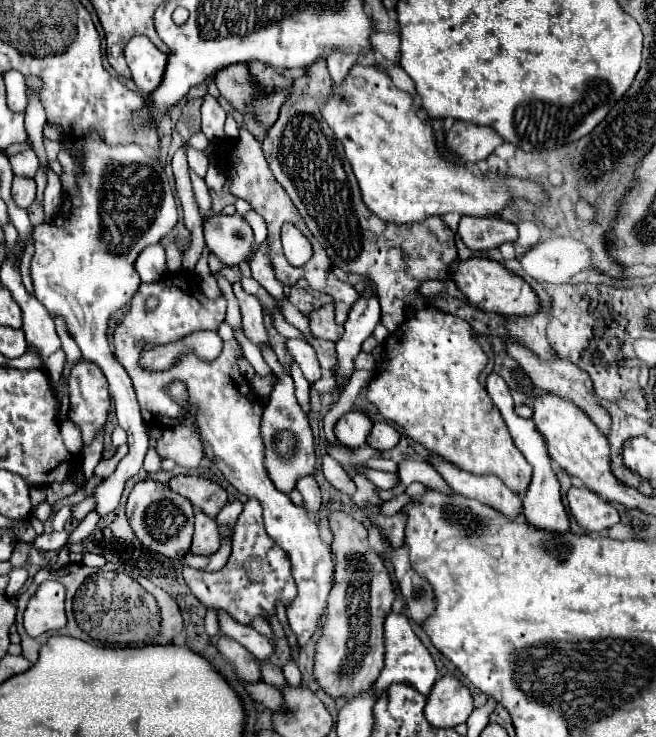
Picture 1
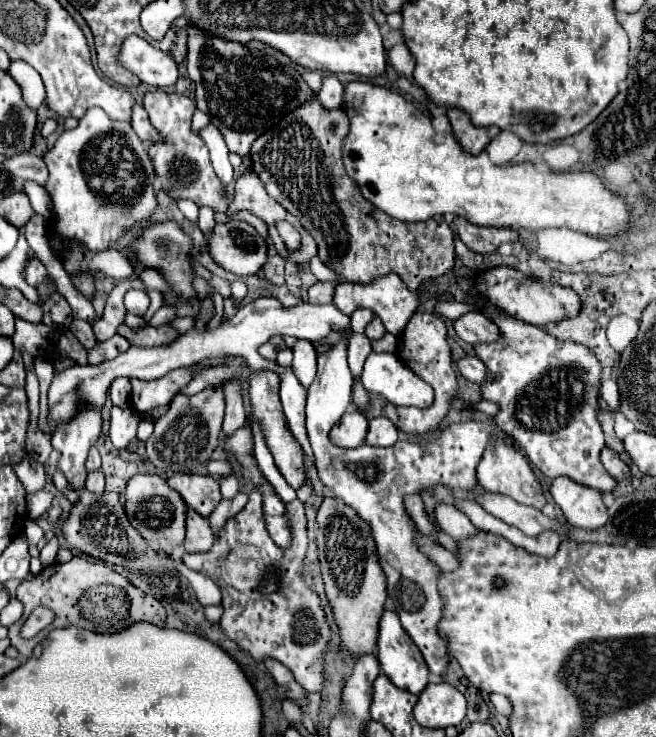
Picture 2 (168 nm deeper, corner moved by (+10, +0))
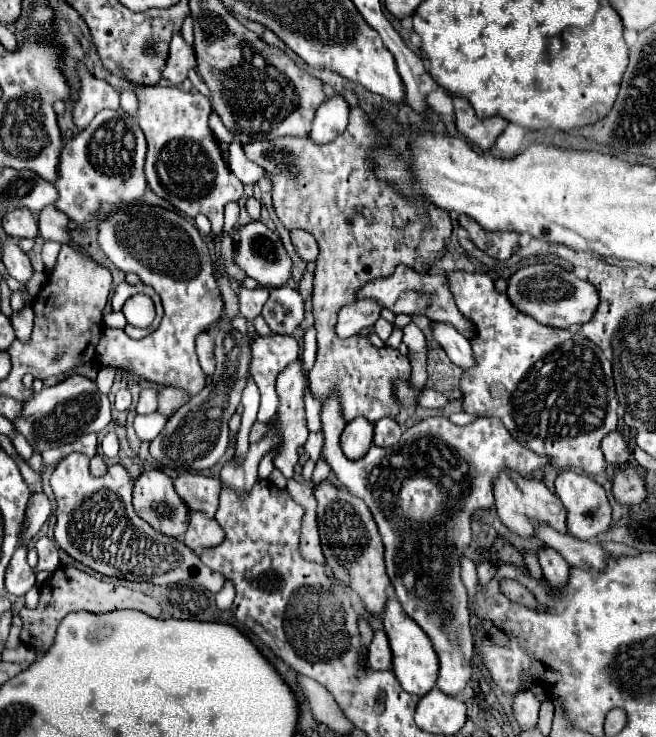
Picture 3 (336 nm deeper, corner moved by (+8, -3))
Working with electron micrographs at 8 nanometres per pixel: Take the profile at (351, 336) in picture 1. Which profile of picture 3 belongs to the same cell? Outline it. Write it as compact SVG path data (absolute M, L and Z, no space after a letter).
M333 389L329 397L321 403L323 419L323 449L321 459L327 461L335 473L339 485L361 497L381 531L385 545L385 567L387 575L395 587L397 599L403 611L427 633L433 649L439 657L439 677L437 687L447 695L457 695L465 689L471 677L471 657L473 657L473 637L469 629L469 609L467 609L467 589L459 577L459 557L471 541L471 515L493 507L491 483L499 471L513 469L523 475L531 475L539 467L549 465L547 457L535 455L531 449L517 443L505 425L497 417L481 417L469 425L455 425L447 417L429 417L413 425L401 435L401 441L393 447L375 447L375 455L367 455L361 461L347 459L339 447L339 435L343 431L343 411L339 393Z

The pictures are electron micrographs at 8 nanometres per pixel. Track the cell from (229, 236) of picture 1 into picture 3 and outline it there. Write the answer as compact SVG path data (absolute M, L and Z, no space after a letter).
M253 221L247 223L243 227L239 227L233 235L233 243L235 243L235 265L247 275L253 277L261 287L281 287L287 283L289 275L291 275L291 259L281 243L281 239L267 229L261 221Z

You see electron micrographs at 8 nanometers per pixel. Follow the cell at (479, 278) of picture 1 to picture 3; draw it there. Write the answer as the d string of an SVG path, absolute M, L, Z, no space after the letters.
M539 263L513 273L509 277L507 297L521 313L535 317L535 321L549 327L573 327L587 323L599 303L597 289L591 283L577 279L571 271L565 271L553 263Z

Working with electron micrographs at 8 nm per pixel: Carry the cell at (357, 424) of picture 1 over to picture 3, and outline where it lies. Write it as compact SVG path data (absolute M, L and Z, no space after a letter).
M357 417L355 421L349 421L345 425L345 431L341 433L341 449L349 459L363 457L373 441L373 423L369 423L363 417Z

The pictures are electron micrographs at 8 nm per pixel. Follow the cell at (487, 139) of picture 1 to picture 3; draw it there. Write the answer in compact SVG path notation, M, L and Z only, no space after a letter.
M453 97L453 107L455 107L457 131L461 135L465 135L473 145L477 145L483 151L489 151L495 145L495 139L507 127L507 121L501 119L501 117L479 119L467 99Z

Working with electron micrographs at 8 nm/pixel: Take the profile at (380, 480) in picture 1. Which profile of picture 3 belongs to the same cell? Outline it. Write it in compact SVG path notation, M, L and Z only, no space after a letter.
M463 555L463 561L459 561L459 565L461 565L461 579L463 579L463 583L467 585L467 591L469 591L469 595L473 595L473 591L475 591L475 581L477 581L477 571L475 571L475 561L473 559L469 559L467 555Z

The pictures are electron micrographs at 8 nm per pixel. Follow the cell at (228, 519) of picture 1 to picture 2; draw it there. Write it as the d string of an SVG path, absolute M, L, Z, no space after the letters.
M229 474L229 476L223 476L219 480L221 484L221 494L223 498L233 498L233 494L239 492L239 478L235 474Z

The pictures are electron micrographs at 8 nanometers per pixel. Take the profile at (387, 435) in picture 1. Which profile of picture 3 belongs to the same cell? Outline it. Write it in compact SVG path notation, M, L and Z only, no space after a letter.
M379 419L375 423L375 435L373 435L373 445L377 447L391 447L399 441L401 437L401 427L397 425L395 419Z

